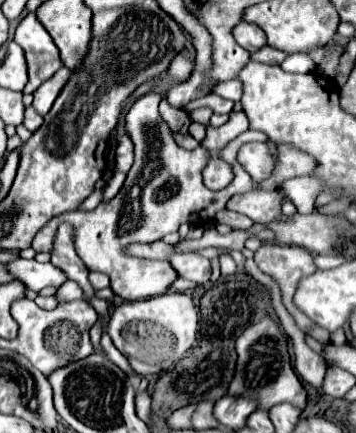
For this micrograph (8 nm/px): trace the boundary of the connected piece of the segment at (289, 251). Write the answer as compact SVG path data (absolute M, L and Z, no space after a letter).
M264 243L256 253L254 253L256 265L274 277L282 289L282 299L290 315L296 319L298 327L302 331L314 327L314 321L310 321L304 313L300 313L294 303L292 295L296 291L296 285L302 277L312 275L316 271L312 253L294 245L278 245L278 243Z

